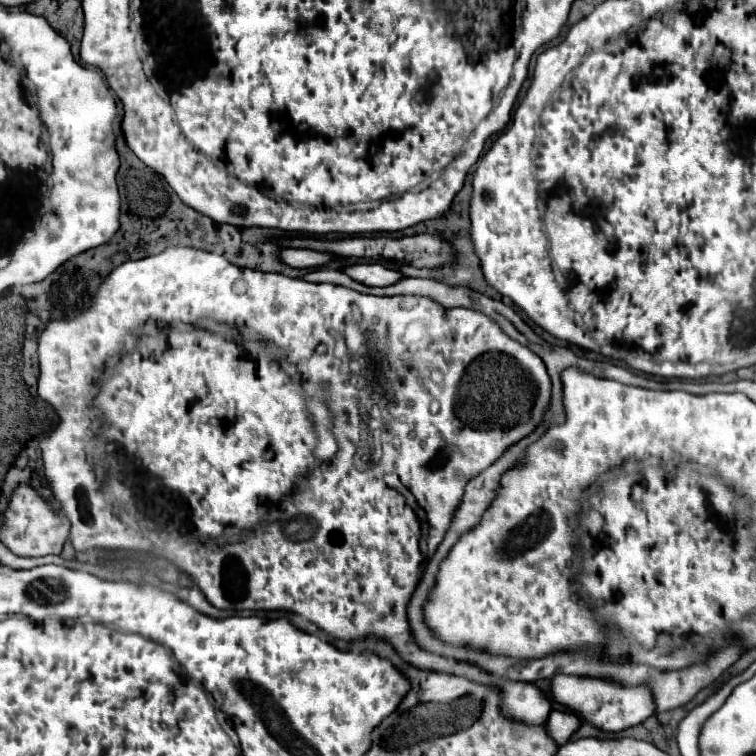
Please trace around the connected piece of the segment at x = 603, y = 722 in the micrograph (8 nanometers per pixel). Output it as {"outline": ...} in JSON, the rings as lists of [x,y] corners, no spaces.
{"outline":[[[555,675],[551,679],[553,701],[579,713],[587,723],[601,731],[619,733],[623,729],[635,727],[651,717],[651,699],[643,691],[627,691],[625,687],[615,687],[615,683],[603,683],[595,679],[575,679],[573,675]]]}

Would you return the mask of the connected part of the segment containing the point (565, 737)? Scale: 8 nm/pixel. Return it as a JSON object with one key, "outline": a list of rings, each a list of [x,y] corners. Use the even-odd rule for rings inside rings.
{"outline":[[[551,711],[545,723],[547,723],[545,725],[547,735],[557,745],[565,745],[569,741],[569,735],[573,735],[579,727],[579,719],[571,713],[563,713],[563,711]]]}

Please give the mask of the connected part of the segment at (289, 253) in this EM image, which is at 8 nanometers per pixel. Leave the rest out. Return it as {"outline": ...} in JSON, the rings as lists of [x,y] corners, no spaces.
{"outline":[[[281,249],[279,259],[289,267],[309,269],[309,267],[315,267],[315,265],[317,267],[325,265],[329,259],[333,259],[333,255],[311,251],[311,249]]]}

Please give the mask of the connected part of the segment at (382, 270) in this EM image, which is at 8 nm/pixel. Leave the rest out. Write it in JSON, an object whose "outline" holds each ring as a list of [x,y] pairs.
{"outline":[[[357,263],[357,265],[345,265],[343,267],[343,273],[347,273],[351,279],[359,281],[359,283],[365,283],[365,285],[371,285],[371,287],[385,287],[389,283],[395,283],[399,281],[399,275],[397,271],[391,271],[379,263]]]}

